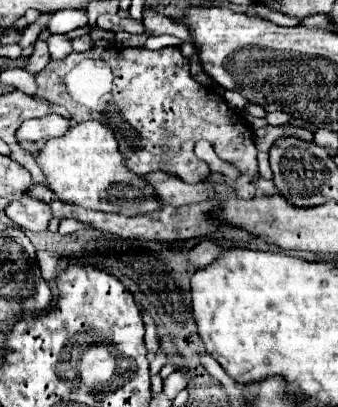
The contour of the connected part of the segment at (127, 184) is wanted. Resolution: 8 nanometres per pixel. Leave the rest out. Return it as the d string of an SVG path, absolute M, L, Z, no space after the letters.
M88 120L72 126L62 138L50 138L36 156L36 162L48 180L48 188L68 204L124 216L148 214L164 206L156 198L154 188L142 176L128 170L122 154L118 152L114 132L102 122Z

